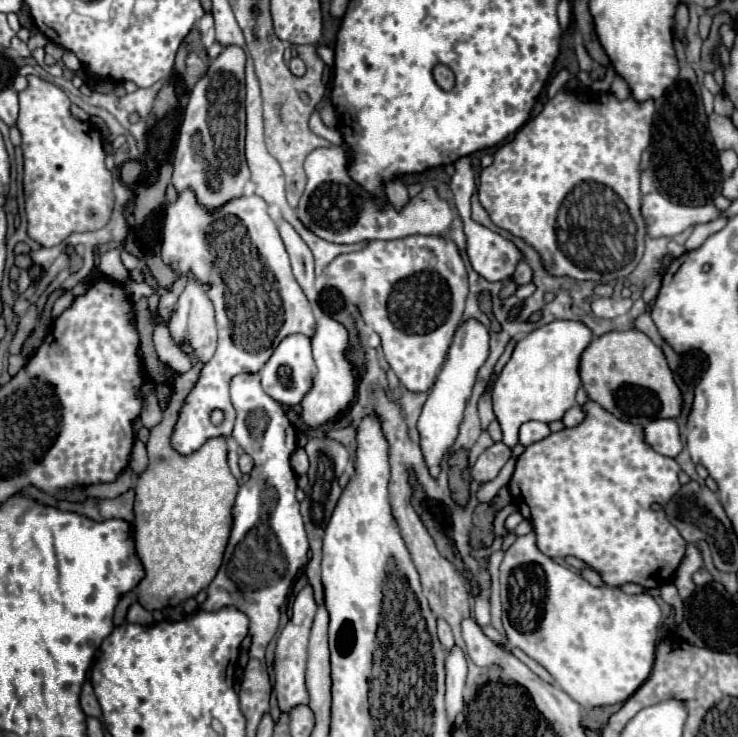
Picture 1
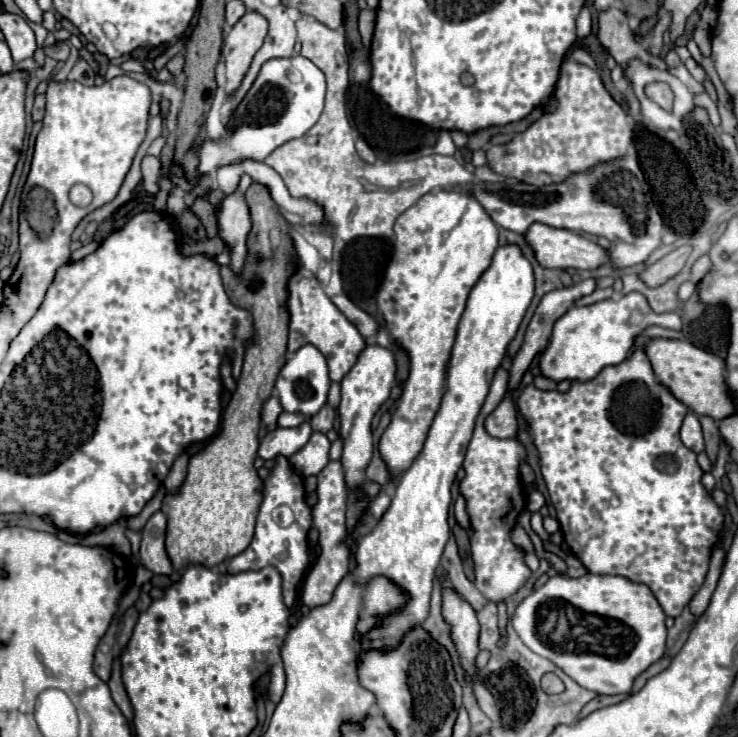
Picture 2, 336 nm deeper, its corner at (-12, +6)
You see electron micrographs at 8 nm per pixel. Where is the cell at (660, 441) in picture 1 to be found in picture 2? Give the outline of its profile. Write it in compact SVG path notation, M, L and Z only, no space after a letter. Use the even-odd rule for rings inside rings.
M688 414L684 418L684 424L682 424L682 430L680 430L680 438L684 442L684 446L688 446L690 450L694 450L696 454L704 450L704 438L702 438L702 428L700 428L700 422L694 414Z

